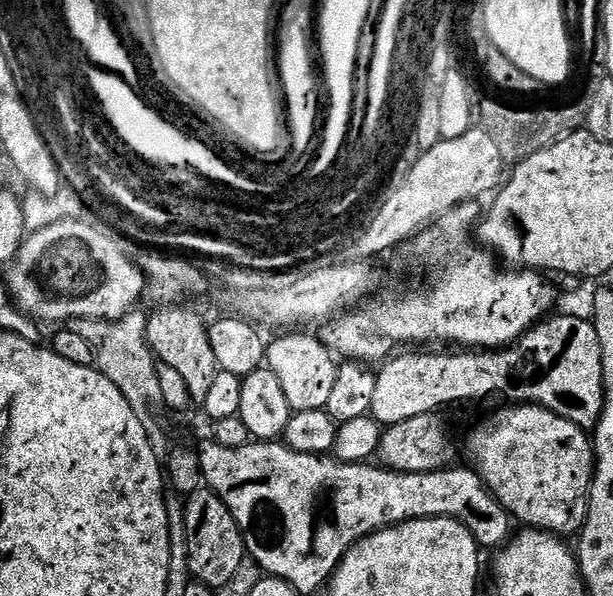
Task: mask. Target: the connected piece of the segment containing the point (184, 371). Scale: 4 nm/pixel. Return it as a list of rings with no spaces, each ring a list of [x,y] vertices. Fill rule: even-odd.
[[[161,308],[153,312],[157,314],[150,313],[145,328],[146,340],[157,362],[167,368],[175,368],[175,372],[183,376],[187,392],[191,392],[195,400],[204,400],[219,369],[211,348],[209,326],[195,311],[181,309],[185,308]]]

